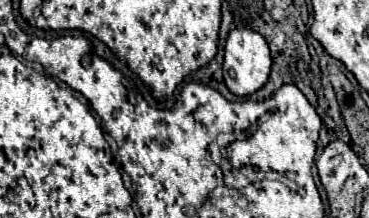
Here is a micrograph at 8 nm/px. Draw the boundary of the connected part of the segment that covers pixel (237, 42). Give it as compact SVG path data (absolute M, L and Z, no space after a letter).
M248 27L230 31L230 35L226 39L226 47L224 47L222 73L224 73L224 83L228 85L228 89L234 95L250 95L250 93L258 91L268 81L270 67L272 67L270 49L268 49L266 39L260 33L248 29Z

